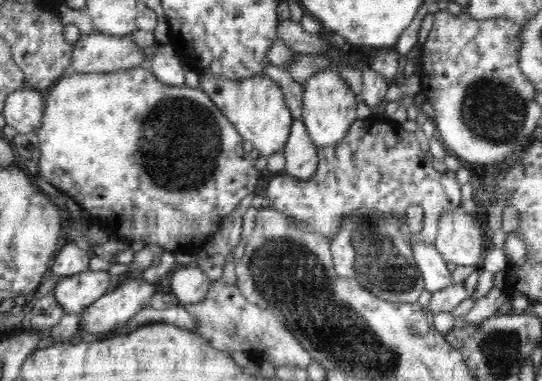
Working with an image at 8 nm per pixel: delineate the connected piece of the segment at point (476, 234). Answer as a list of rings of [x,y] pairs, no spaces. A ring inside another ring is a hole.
[[[459,206],[456,209],[451,209],[444,213],[440,217],[438,226],[439,234],[437,235],[434,246],[451,267],[455,265],[479,265],[486,249],[482,246],[482,230],[480,230],[479,222],[475,217],[468,215],[462,206]]]

